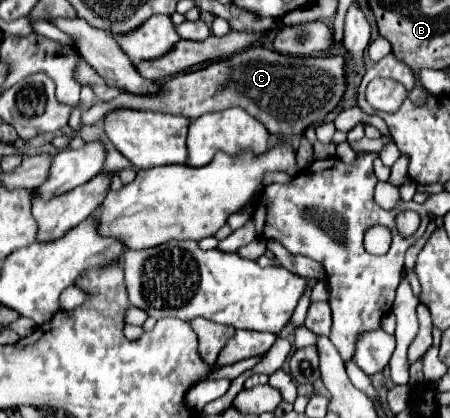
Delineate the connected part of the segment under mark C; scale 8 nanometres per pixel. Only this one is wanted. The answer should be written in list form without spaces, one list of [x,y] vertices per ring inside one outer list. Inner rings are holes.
[[[254,44],[232,54],[230,58],[166,80],[162,84],[162,88],[166,88],[162,96],[134,96],[122,92],[110,102],[96,102],[90,110],[82,112],[82,126],[100,124],[106,114],[118,108],[182,114],[188,120],[196,120],[206,112],[240,106],[254,118],[262,120],[270,134],[302,134],[308,126],[322,122],[342,102],[348,86],[346,80],[342,82],[342,74],[346,74],[344,56],[286,56]]]

